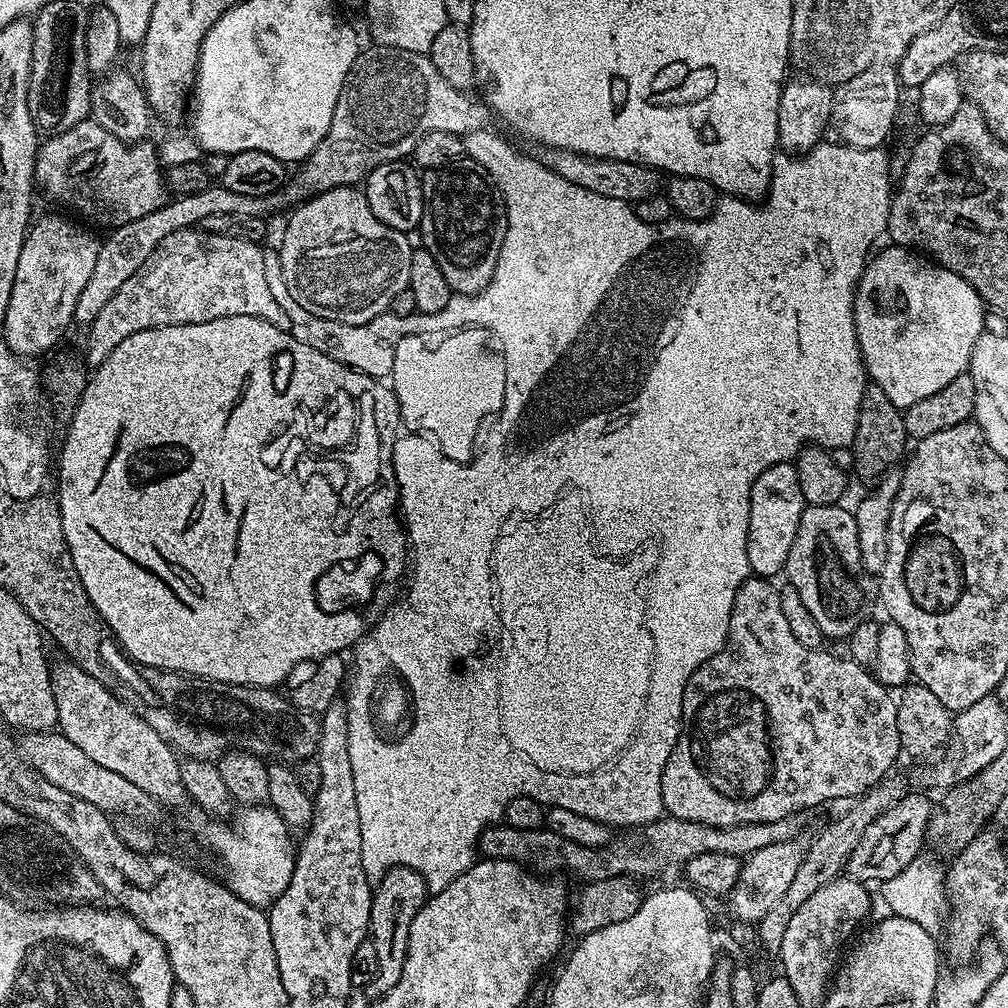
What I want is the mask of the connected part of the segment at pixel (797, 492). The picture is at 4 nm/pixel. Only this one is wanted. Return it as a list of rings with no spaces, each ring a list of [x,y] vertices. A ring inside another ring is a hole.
[[[795,463],[775,464],[762,470],[762,474],[758,474],[758,478],[750,490],[750,526],[748,527],[748,541],[746,542],[748,570],[753,577],[776,578],[779,572],[781,575],[787,569],[790,546],[794,546],[794,538],[798,534],[798,522],[802,518],[805,507],[802,498],[802,486],[798,486]]]

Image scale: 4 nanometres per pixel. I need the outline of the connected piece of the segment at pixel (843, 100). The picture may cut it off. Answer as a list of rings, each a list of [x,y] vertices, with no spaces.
[[[875,64],[862,74],[850,78],[842,86],[844,92],[832,105],[834,128],[849,144],[852,150],[876,150],[887,138],[896,122],[896,111],[900,108],[900,92],[902,85],[897,69],[891,64]]]

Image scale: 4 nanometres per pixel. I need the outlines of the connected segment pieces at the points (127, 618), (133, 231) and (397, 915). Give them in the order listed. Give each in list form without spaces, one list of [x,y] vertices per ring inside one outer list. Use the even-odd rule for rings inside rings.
[[[227,316],[210,322],[162,326],[130,334],[125,340],[118,342],[118,346],[114,346],[110,355],[104,357],[104,361],[91,373],[84,395],[71,413],[72,425],[68,428],[64,449],[60,452],[58,503],[62,514],[62,530],[74,558],[74,570],[78,570],[78,578],[82,578],[82,586],[90,602],[108,624],[108,629],[116,637],[116,643],[137,665],[145,669],[156,668],[152,670],[203,676],[206,680],[217,680],[223,684],[249,684],[251,688],[275,689],[280,686],[276,684],[282,683],[288,675],[291,677],[297,669],[304,666],[299,664],[304,664],[307,660],[320,660],[323,656],[334,655],[335,652],[344,652],[348,647],[351,649],[361,643],[363,618],[358,611],[348,611],[346,604],[340,606],[340,602],[336,602],[340,598],[340,590],[342,598],[346,598],[344,592],[357,592],[348,596],[356,596],[362,602],[364,595],[360,593],[358,586],[350,590],[350,586],[346,588],[342,584],[340,588],[340,584],[336,586],[334,582],[326,580],[330,576],[324,574],[316,586],[316,592],[308,592],[304,596],[302,568],[306,556],[310,556],[310,518],[314,518],[314,524],[324,522],[326,528],[328,522],[336,524],[340,516],[358,516],[354,512],[348,512],[344,506],[356,506],[356,500],[352,500],[352,492],[360,488],[360,478],[370,474],[376,466],[384,466],[384,460],[378,458],[392,458],[392,450],[376,450],[378,446],[360,446],[354,442],[356,426],[350,426],[350,410],[344,406],[344,400],[332,402],[332,426],[336,430],[332,430],[328,422],[320,422],[324,426],[316,426],[310,430],[302,420],[302,414],[292,414],[292,410],[296,408],[296,404],[300,404],[300,398],[314,400],[316,396],[322,396],[324,390],[334,392],[336,388],[336,392],[340,392],[336,396],[348,396],[344,386],[348,382],[360,382],[360,386],[364,386],[368,384],[368,375],[366,372],[350,374],[350,368],[346,365],[306,346],[306,342],[298,342],[298,338],[294,338],[291,331],[278,330],[278,326],[257,316]],[[326,380],[336,382],[336,386],[326,386]],[[286,404],[290,410],[288,416],[282,416]],[[298,490],[306,494],[306,498],[302,494],[298,496]],[[332,610],[343,610],[344,613],[341,616],[322,614]]]
[[[143,215],[142,218],[134,219],[132,222],[124,223],[113,229],[107,235],[109,237],[101,241],[92,276],[86,282],[86,286],[82,289],[76,302],[73,321],[77,325],[80,323],[90,326],[110,298],[121,289],[122,284],[128,281],[148,260],[154,247],[152,222],[154,222],[153,215]]]
[[[391,868],[375,885],[370,910],[370,939],[374,942],[374,950],[378,950],[378,974],[369,982],[367,995],[379,998],[386,995],[394,986],[398,986],[398,978],[402,978],[402,970],[408,953],[410,942],[410,926],[414,922],[414,914],[423,906],[430,893],[424,884],[423,876],[414,869]]]

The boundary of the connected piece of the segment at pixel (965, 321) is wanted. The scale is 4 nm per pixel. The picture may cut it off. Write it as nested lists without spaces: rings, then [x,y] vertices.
[[[887,247],[880,253],[877,251],[864,265],[864,273],[856,284],[856,296],[852,299],[852,313],[867,379],[877,384],[896,408],[903,410],[914,406],[914,402],[922,402],[922,398],[930,398],[930,394],[938,394],[942,386],[969,371],[971,352],[986,331],[986,305],[970,282],[943,264],[929,262],[907,248]]]

